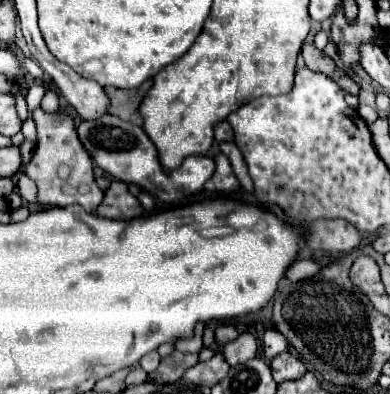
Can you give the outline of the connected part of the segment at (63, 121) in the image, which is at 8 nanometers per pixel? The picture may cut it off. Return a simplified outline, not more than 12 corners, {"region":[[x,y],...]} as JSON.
{"region":[[34,111],[38,203],[94,213],[104,193],[74,121]]}

